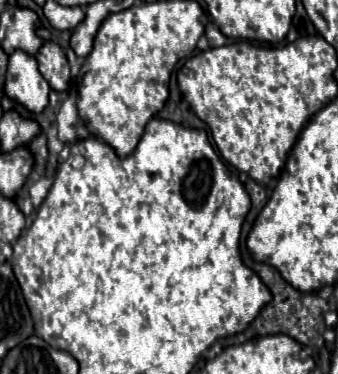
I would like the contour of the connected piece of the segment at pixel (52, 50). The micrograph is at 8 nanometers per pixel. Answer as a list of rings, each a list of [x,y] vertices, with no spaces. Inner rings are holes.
[[[44,41],[36,53],[36,61],[40,65],[40,73],[50,83],[52,89],[64,91],[70,83],[70,67],[66,55],[54,41]]]

